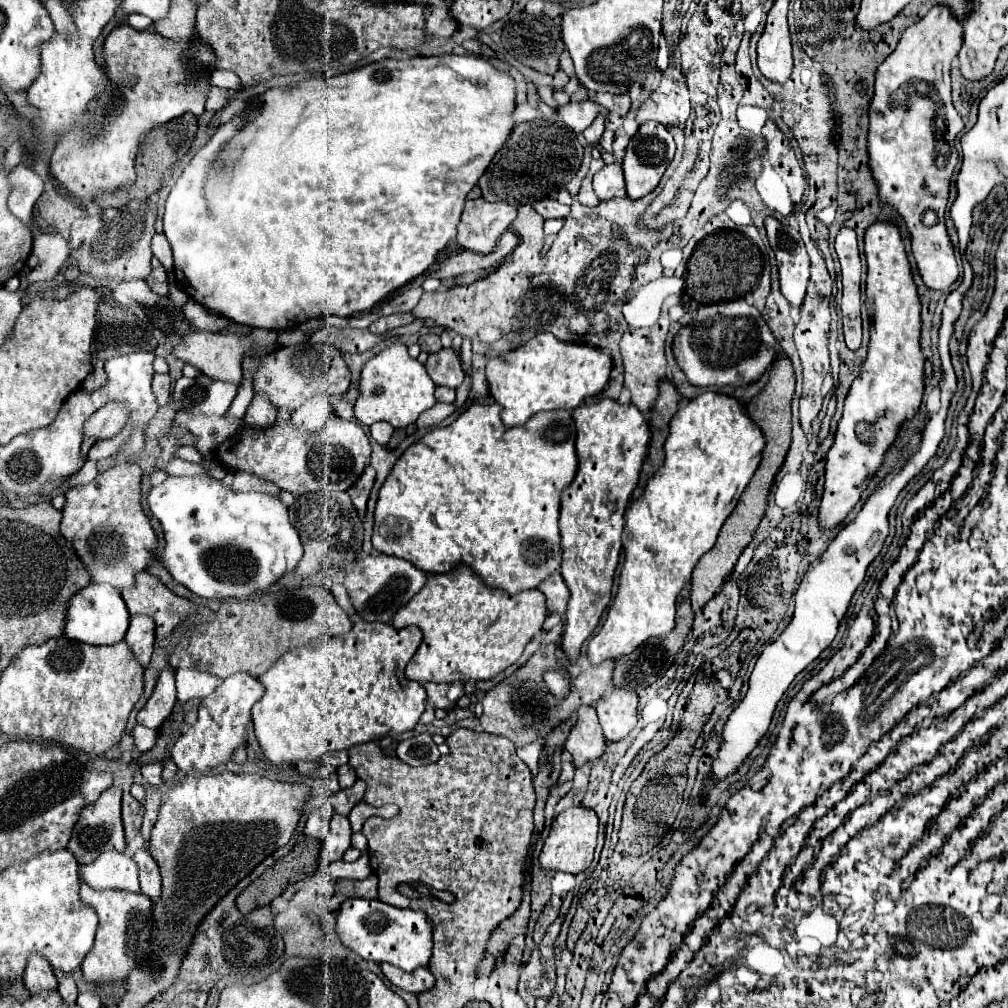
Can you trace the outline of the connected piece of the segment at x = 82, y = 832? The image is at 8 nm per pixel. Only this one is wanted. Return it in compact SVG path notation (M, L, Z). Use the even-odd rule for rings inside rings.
M112 786L104 790L96 802L86 804L84 810L80 812L80 818L72 830L72 838L66 846L66 850L70 850L76 856L78 864L90 864L102 852L108 852L108 850L124 852L126 842L124 842L124 828L122 828L122 818L120 818L120 800L122 800L122 790Z

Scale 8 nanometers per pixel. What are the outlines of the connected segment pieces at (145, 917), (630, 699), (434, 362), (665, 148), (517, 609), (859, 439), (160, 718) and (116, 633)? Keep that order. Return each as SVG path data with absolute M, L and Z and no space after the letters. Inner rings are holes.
M80 880L82 904L94 908L98 914L98 930L94 948L82 962L82 972L88 982L112 982L122 984L128 972L148 954L150 928L152 928L152 902L144 894L132 894L126 890L94 890Z
M616 686L608 696L596 702L600 726L608 742L618 742L636 726L638 694L630 688Z
M442 348L436 354L430 354L426 362L426 370L436 386L458 388L464 382L464 370L460 364L460 356L454 348Z
M650 120L638 128L638 132L630 138L630 144L626 146L626 156L622 162L624 178L626 178L626 190L628 190L628 196L632 200L644 198L646 194L650 194L660 184L666 166L674 158L674 150L676 150L676 144L674 144L670 132L662 124Z
M458 566L450 572L438 572L430 574L428 582L424 584L424 590L408 602L408 606L402 606L394 618L394 628L406 628L406 626L418 626L424 634L424 640L412 660L406 666L406 678L416 680L420 684L424 682L468 682L468 680L490 680L498 672L506 670L510 664L514 664L520 656L524 646L542 630L542 624L548 616L546 610L546 598L540 594L538 588L532 588L528 592L516 592L508 594L504 590L488 588L476 578L466 566Z
M872 224L864 234L864 254L868 264L866 296L874 298L870 346L862 370L858 378L852 382L852 388L846 396L844 412L838 422L838 430L834 434L834 444L826 454L826 486L824 486L824 496L818 514L820 530L832 530L840 522L844 522L848 512L860 500L868 484L868 474L874 474L876 468L882 464L882 456L894 442L898 428L902 426L904 420L914 416L924 394L924 376L922 376L924 356L920 352L920 300L918 300L916 284L910 274L910 262L906 258L898 228L890 224Z
M166 668L160 672L156 688L146 706L138 712L138 724L158 730L170 718L176 699L175 671Z
M90 582L86 588L76 592L66 608L66 624L64 624L64 634L70 640L86 642L86 644L116 644L124 638L126 628L130 622L130 614L124 606L124 600L120 598L120 592L108 584L96 584Z

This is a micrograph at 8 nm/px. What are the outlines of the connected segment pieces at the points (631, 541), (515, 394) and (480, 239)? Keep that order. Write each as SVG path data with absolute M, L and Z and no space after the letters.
M704 392L678 408L664 444L664 464L650 476L644 494L626 510L626 528L622 538L624 566L620 572L618 594L608 608L600 632L588 642L588 660L592 666L626 656L650 636L664 636L672 630L676 618L676 598L684 584L690 582L698 560L714 546L724 520L732 514L740 494L760 464L762 448L764 436L760 428L748 418L742 404L734 398Z
M544 332L536 334L524 346L506 354L490 358L486 364L486 380L492 398L502 406L504 426L522 426L532 414L540 410L568 410L572 412L586 398L598 396L610 378L612 360L600 348L586 344L560 342L556 336Z
M484 198L468 200L458 226L456 242L472 252L490 254L498 246L500 236L516 218L516 208L504 202L486 202Z

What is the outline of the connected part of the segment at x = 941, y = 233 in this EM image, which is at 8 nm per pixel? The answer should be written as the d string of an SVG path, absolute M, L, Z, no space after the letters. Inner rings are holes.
M936 6L920 22L912 24L900 38L896 50L878 66L874 96L870 102L868 126L868 166L878 184L880 206L892 208L906 224L912 242L912 254L924 284L932 290L946 290L958 278L958 264L954 248L946 234L944 214L948 204L948 188L958 152L954 146L956 136L964 130L964 120L952 106L950 98L950 64L962 46L962 24L956 22L946 6ZM934 118L940 118L940 134L934 132Z

